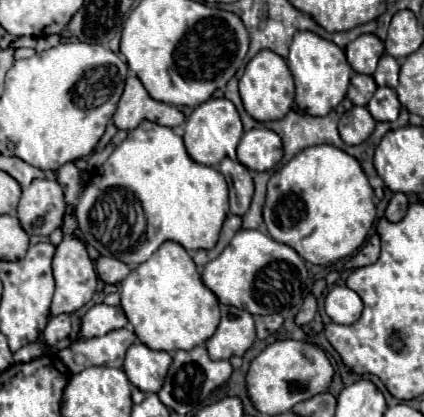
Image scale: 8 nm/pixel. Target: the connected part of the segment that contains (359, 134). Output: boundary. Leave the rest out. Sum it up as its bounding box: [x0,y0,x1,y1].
[338,106,376,146]

